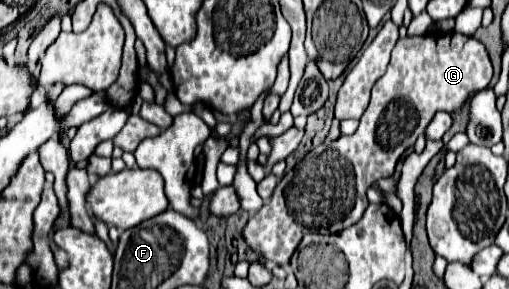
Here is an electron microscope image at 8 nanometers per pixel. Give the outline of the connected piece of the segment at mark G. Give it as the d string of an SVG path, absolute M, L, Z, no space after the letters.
M457 32L449 34L427 34L427 36L407 36L401 38L391 54L391 62L387 72L381 76L381 80L373 86L371 102L361 116L361 124L355 134L341 136L339 140L327 142L311 150L293 170L289 170L281 182L277 184L271 202L267 202L245 226L243 236L247 244L261 252L261 256L279 266L287 266L289 258L293 256L297 244L301 242L301 236L307 232L319 232L319 234L337 234L343 228L357 222L357 218L363 216L367 208L367 188L377 182L379 178L393 176L395 164L401 158L401 154L411 146L411 140L415 144L417 136L425 132L425 126L433 120L433 114L437 110L445 112L457 112L463 110L469 102L469 98L489 86L493 78L493 66L487 54L487 48L483 42L475 40L473 36L463 36Z

